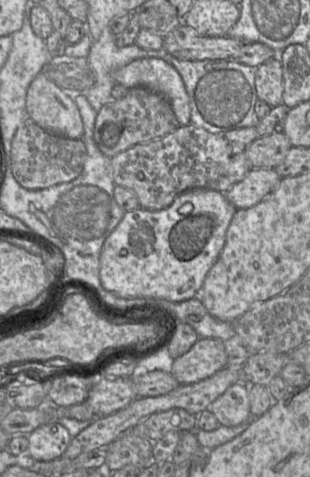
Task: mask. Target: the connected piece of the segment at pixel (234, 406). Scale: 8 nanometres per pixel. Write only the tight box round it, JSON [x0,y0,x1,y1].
[207,382,255,427]

